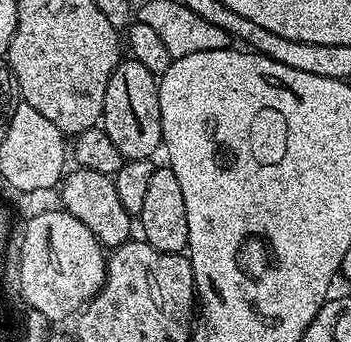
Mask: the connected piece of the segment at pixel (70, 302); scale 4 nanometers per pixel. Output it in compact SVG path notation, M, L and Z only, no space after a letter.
M63 208L29 218L24 225L26 226L20 246L18 280L22 296L26 300L25 305L42 312L52 324L62 321L63 318L71 319L104 287L105 247L100 245L94 232L90 232L90 228L86 228L86 224L78 220L78 216L70 216L70 212Z

